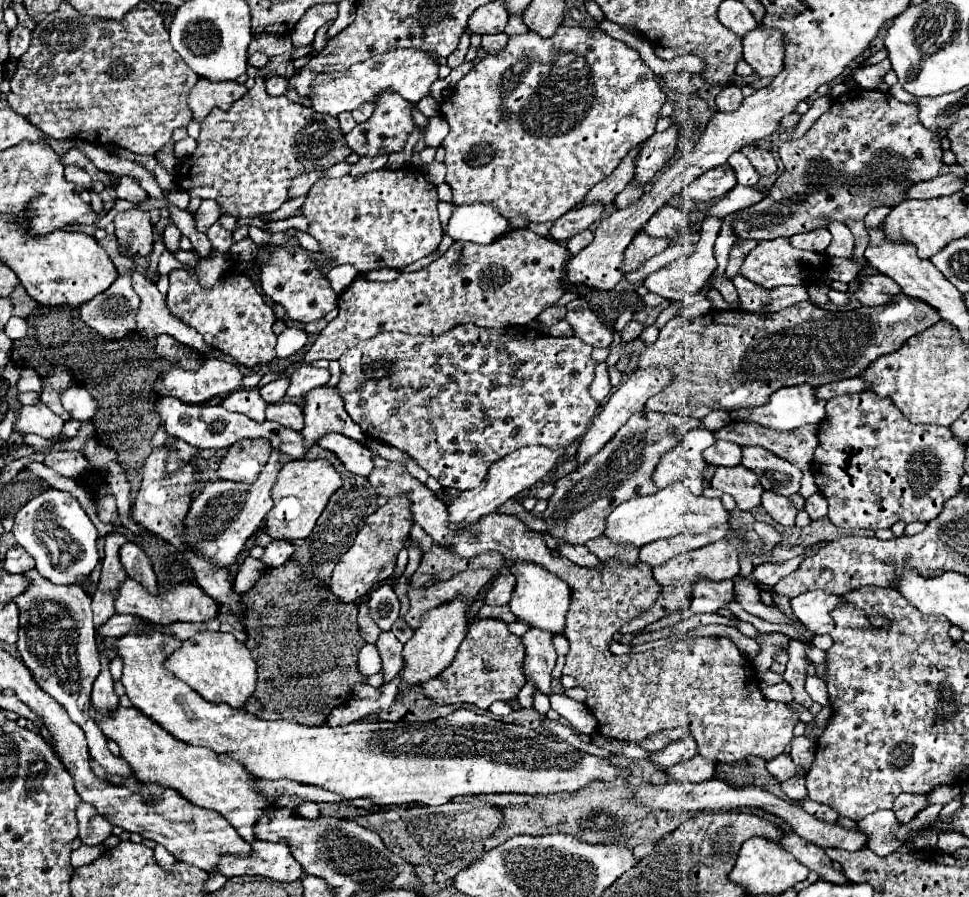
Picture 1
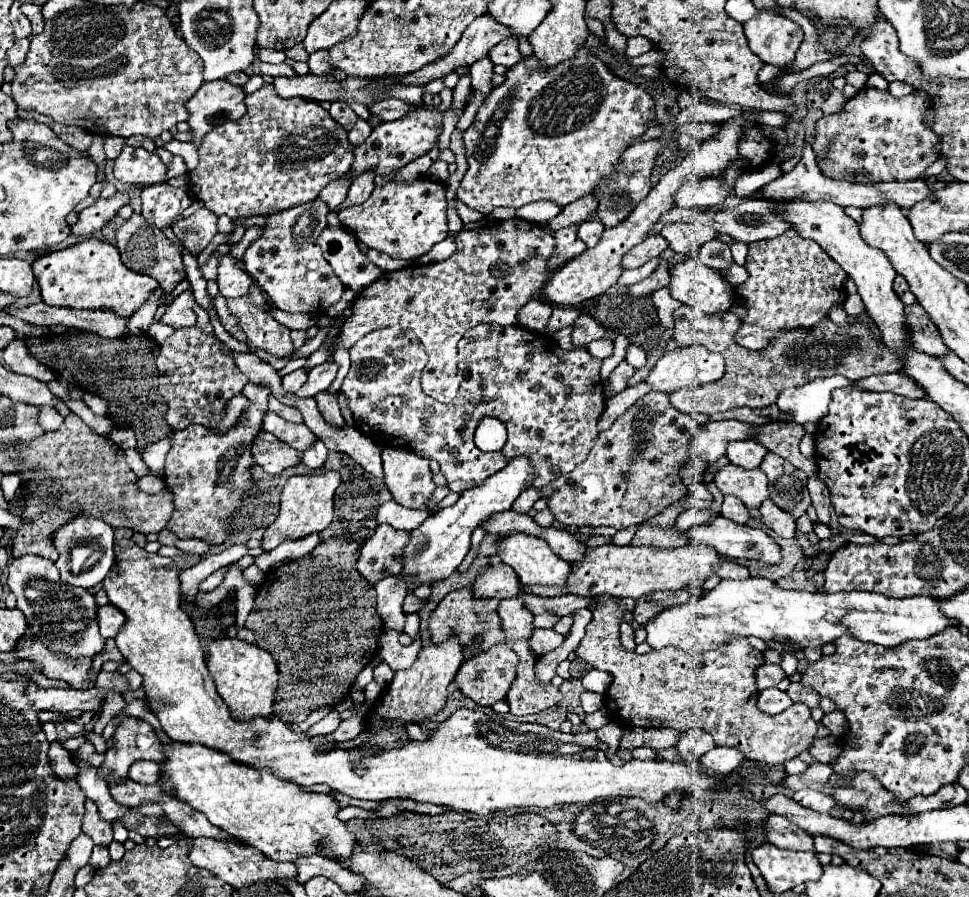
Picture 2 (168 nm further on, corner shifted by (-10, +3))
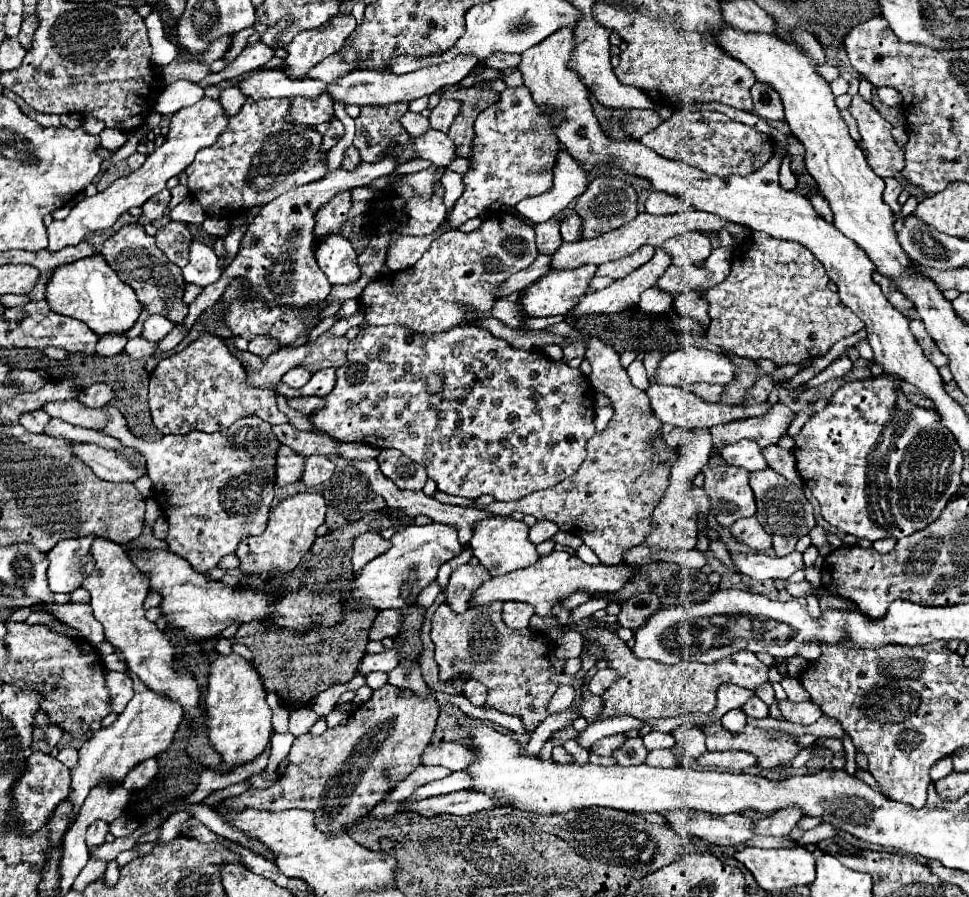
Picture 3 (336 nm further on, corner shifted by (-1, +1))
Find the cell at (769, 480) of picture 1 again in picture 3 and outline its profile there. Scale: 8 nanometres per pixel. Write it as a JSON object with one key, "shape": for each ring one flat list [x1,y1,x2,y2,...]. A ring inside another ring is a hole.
{"shape":[[759,470,749,474,749,484,755,492,755,502,757,502,757,512,755,518,759,524,765,528,765,532,773,540,773,550,777,556,787,556,795,550,795,544,815,528,815,516,813,516,813,506,807,502,803,490,795,484,791,484,787,478,777,474,775,470]]}

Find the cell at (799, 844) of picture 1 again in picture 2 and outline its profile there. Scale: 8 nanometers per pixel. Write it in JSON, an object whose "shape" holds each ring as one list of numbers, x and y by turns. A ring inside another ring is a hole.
{"shape":[[770,816,764,822,764,828,768,832,768,842,780,846,780,848,788,848,788,850,806,850,806,852,816,852,814,850,814,838,808,836,802,828,798,828,796,824,792,824,790,820,786,820,784,816]]}

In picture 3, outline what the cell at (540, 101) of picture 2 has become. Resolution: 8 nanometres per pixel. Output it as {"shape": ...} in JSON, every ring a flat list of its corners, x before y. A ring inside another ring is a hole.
{"shape":[[525,86,507,88,495,106,483,110,475,120,475,140,471,170,463,176,465,192,451,208,447,222,457,230,469,218,477,218,495,200,515,206,527,196,537,196,553,186,553,166,559,152,559,140,549,124,549,114,537,106]]}

